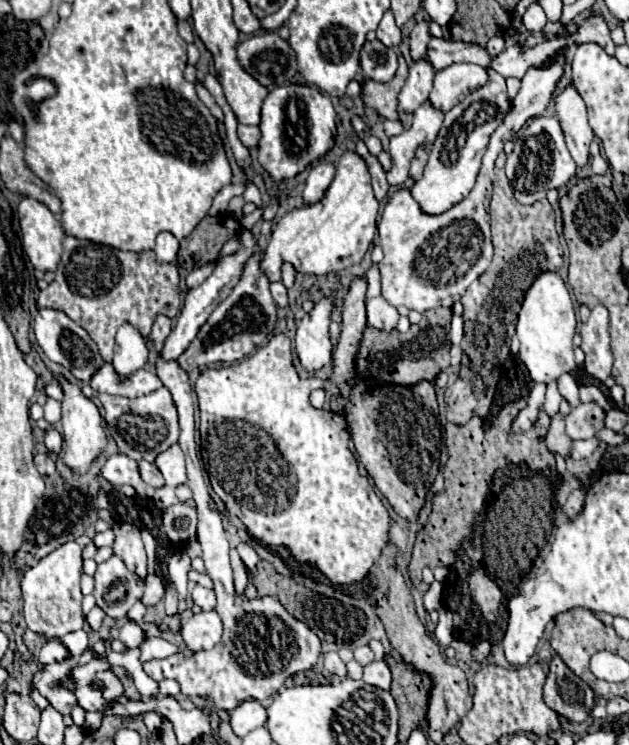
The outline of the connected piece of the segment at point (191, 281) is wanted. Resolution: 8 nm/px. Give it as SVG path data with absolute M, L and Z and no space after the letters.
M206 264L206 266L202 266L202 268L192 270L192 272L186 276L186 286L188 286L188 288L196 288L198 284L202 284L202 282L210 276L212 268L214 268L214 264Z

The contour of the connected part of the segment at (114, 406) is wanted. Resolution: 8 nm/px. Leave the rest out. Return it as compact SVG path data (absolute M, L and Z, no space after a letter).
M162 386L150 394L144 394L140 398L122 398L122 396L110 396L104 392L94 392L94 396L102 402L108 422L110 436L118 444L118 450L126 454L132 460L148 460L154 462L160 452L174 446L178 442L178 414L174 408L174 400L170 400L170 392Z

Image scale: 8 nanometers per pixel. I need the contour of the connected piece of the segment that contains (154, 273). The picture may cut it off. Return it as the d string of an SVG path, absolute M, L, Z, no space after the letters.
M74 236L64 238L64 254L56 270L56 278L38 296L38 306L56 308L82 326L98 344L104 362L112 362L114 334L118 326L130 322L144 336L150 334L154 318L164 314L174 318L180 312L178 268L174 264L158 264L150 252L122 252Z

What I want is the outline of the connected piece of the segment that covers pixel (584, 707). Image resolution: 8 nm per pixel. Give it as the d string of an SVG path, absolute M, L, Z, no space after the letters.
M554 656L548 664L544 698L544 702L568 722L588 720L596 704L592 688L580 680L558 656Z

